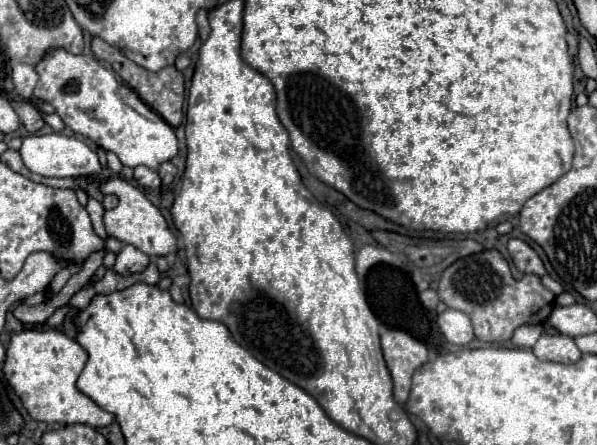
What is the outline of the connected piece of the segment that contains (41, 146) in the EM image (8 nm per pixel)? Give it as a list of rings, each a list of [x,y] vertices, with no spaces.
[[[50,133],[50,135],[28,135],[22,141],[20,147],[20,155],[24,165],[38,175],[44,177],[82,177],[82,175],[96,175],[102,171],[100,163],[98,163],[98,155],[80,139],[76,137],[68,137],[62,133]]]

